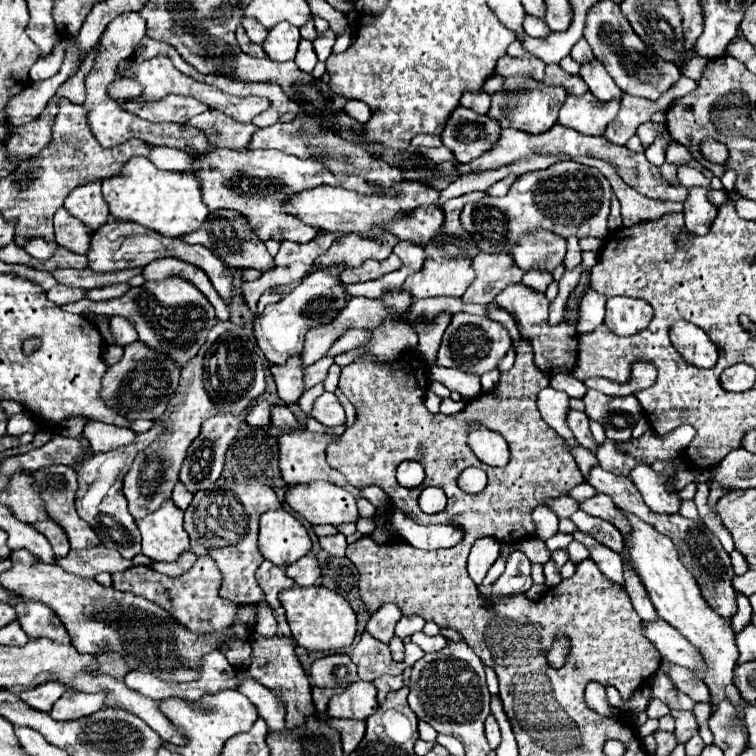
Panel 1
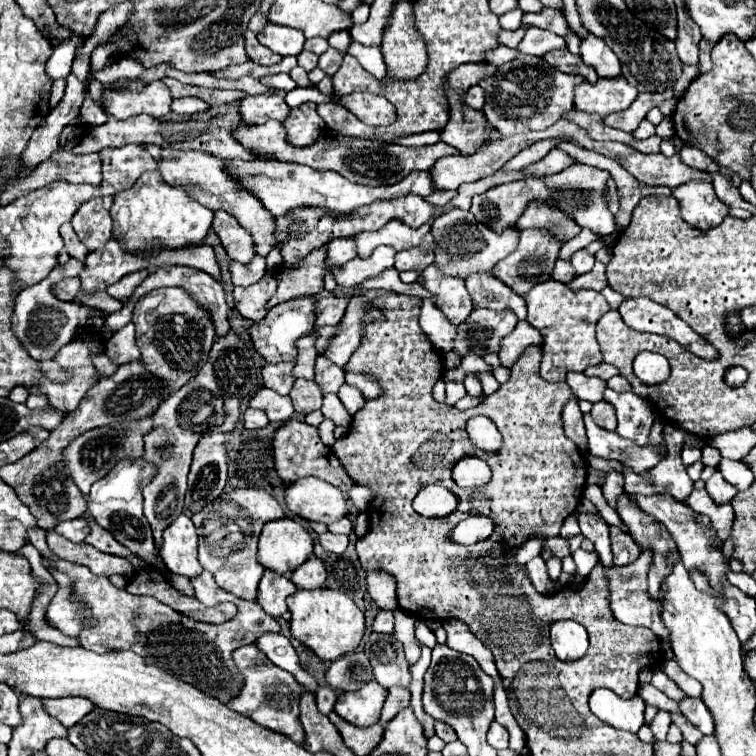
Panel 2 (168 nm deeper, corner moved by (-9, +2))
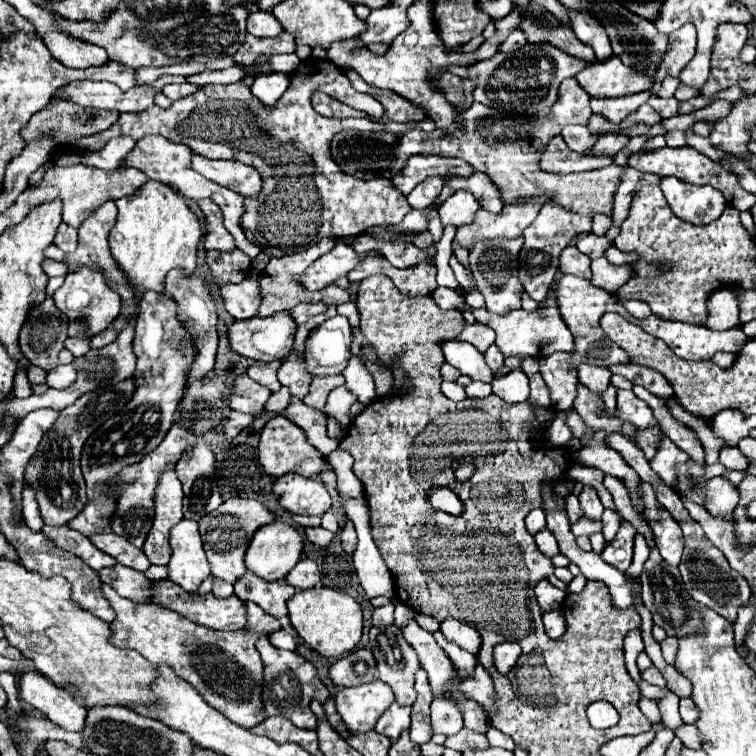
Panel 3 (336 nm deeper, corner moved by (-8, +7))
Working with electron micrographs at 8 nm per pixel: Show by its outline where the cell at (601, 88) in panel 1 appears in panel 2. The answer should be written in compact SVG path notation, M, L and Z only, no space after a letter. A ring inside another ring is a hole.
M588 34L580 44L580 56L588 66L596 68L598 76L602 78L620 76L620 62L604 40Z

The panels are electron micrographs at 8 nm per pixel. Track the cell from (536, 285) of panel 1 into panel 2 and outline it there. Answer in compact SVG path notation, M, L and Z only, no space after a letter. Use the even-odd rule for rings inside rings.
M556 260L556 266L554 266L554 274L552 274L552 278L554 280L558 280L558 282L572 282L572 278L576 278L576 272L574 272L574 268L572 268L572 264L570 262L566 262L566 260Z

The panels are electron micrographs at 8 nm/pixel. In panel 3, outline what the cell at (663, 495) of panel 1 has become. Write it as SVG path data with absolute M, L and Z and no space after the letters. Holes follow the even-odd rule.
M709 479L703 489L705 495L705 509L713 517L725 517L733 513L739 501L739 491L727 479Z

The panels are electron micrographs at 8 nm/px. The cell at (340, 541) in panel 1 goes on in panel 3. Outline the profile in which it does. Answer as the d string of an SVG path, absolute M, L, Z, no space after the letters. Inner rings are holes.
M307 527L305 535L307 535L307 539L311 543L315 543L319 547L327 547L333 541L333 537L335 537L335 533L331 533L331 531L323 529L323 527Z

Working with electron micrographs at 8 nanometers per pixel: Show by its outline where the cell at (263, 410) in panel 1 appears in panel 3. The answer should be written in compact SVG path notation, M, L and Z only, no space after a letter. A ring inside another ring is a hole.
M231 411L227 421L225 421L225 437L233 439L239 431L243 431L245 427L249 427L253 423L253 415L251 413L241 413L241 411Z

